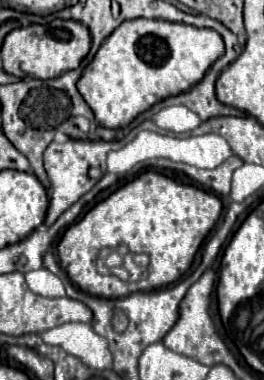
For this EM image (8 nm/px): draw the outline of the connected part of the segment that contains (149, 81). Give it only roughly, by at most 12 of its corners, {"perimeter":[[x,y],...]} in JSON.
{"perimeter":[[124,21],[78,91],[118,129],[192,89],[224,55],[214,29]]}

